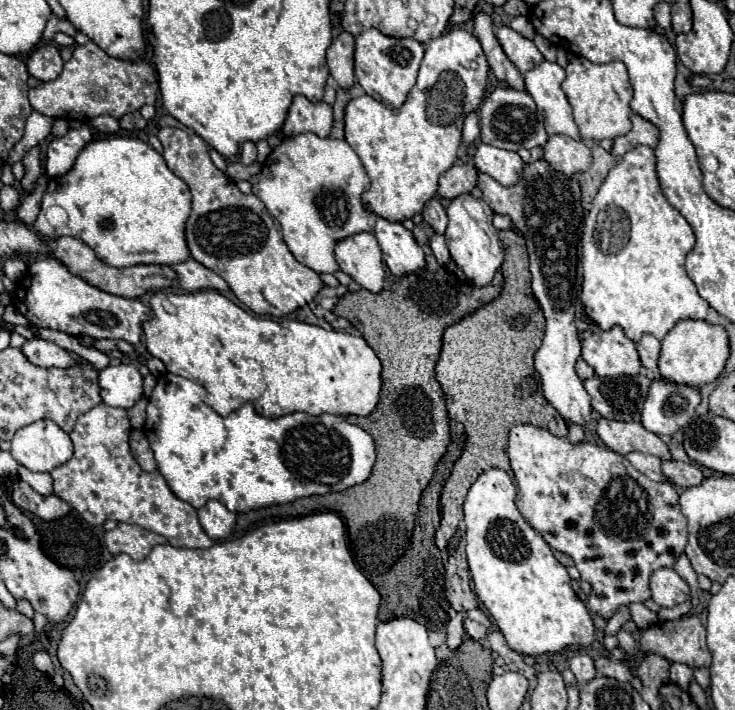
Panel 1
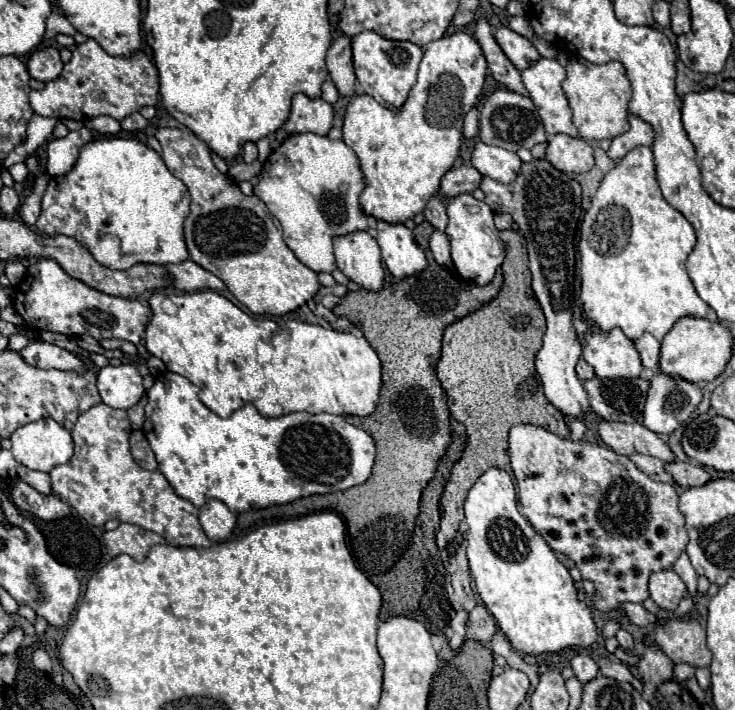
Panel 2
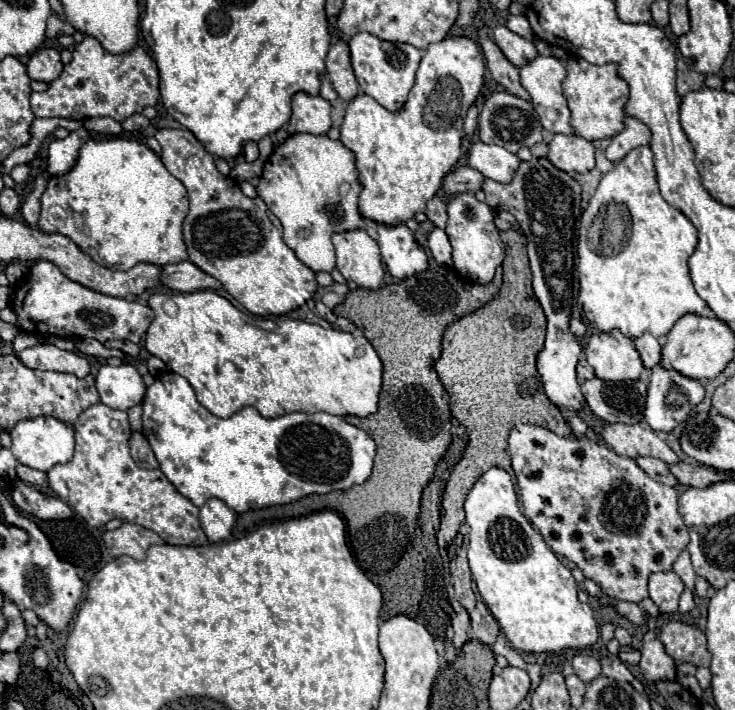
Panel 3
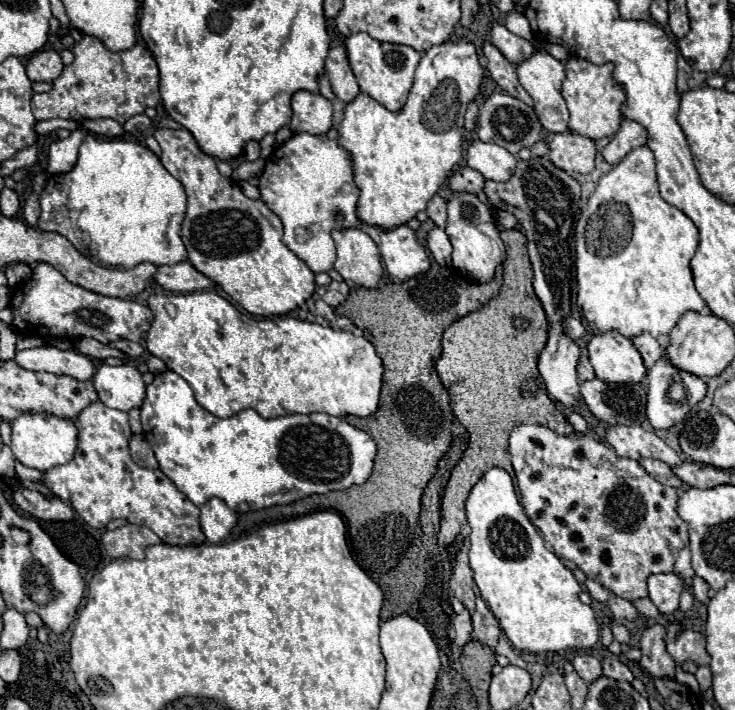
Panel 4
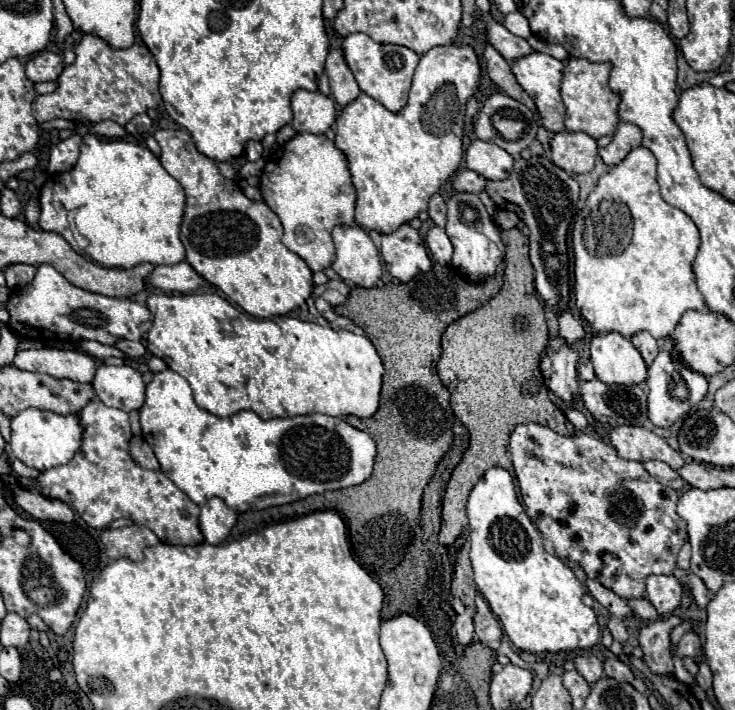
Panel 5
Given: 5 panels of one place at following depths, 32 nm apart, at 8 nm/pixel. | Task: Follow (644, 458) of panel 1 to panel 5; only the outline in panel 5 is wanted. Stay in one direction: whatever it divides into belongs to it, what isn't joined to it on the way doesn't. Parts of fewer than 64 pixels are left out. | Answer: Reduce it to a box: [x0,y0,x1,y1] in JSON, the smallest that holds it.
[644,460,684,490]

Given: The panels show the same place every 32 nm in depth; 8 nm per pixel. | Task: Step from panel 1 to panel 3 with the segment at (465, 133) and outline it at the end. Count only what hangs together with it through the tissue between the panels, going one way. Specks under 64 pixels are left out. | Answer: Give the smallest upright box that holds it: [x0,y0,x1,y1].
[464,106,478,134]

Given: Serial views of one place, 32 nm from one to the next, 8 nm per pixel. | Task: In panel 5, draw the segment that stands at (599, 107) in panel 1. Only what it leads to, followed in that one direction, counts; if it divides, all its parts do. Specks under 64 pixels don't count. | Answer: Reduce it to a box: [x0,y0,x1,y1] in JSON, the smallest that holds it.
[562,58,620,138]

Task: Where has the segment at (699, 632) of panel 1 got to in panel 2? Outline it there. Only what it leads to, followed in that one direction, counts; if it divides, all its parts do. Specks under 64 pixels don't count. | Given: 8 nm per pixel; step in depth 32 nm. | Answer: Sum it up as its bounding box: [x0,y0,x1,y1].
[644,620,712,668]

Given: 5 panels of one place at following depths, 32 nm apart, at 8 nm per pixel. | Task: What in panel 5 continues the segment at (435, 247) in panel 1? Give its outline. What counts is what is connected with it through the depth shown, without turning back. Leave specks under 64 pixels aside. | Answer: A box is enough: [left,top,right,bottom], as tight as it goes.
[426,226,452,266]

